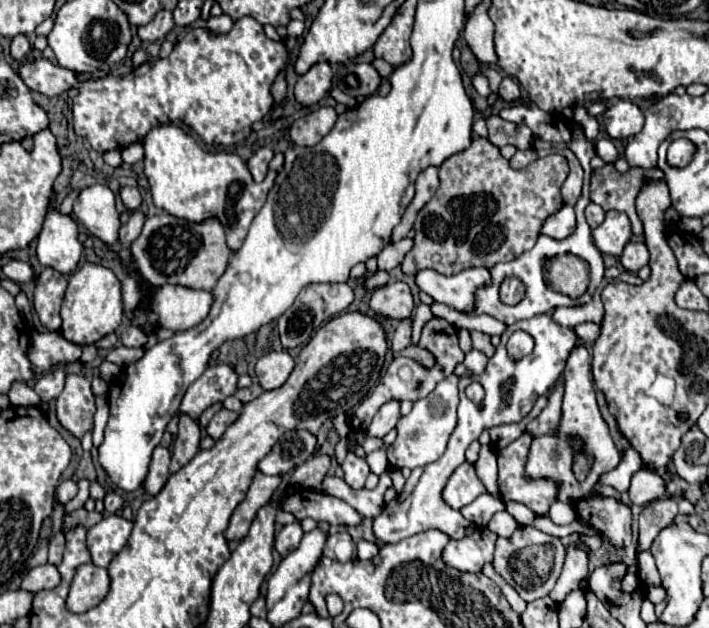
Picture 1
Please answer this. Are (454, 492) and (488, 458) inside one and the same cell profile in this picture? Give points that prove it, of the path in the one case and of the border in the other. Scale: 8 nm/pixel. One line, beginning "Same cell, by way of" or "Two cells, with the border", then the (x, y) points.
Two cells, with the border (474, 464), (474, 468), (478, 473), (479, 479), (481, 479), (481, 481), (483, 481), (483, 483), (485, 484), (486, 492)

